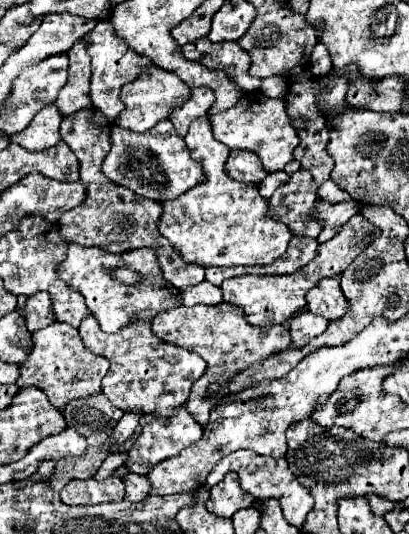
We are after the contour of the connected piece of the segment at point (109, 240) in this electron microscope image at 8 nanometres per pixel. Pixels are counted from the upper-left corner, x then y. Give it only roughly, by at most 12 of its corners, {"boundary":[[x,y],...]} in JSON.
{"boundary":[[96,108],[64,116],[86,200],[58,220],[66,242],[156,250],[186,288],[204,268],[158,232],[160,204],[104,178],[112,124]]}

